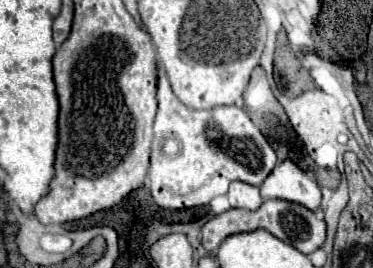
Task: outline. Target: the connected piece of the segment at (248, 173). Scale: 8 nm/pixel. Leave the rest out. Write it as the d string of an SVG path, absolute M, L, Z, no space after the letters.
M162 66L158 72L158 102L160 110L154 122L152 162L148 174L148 186L158 206L166 210L208 206L212 198L228 192L230 182L240 180L250 186L260 186L260 182L264 182L274 170L276 152L242 108L186 108L170 90Z

